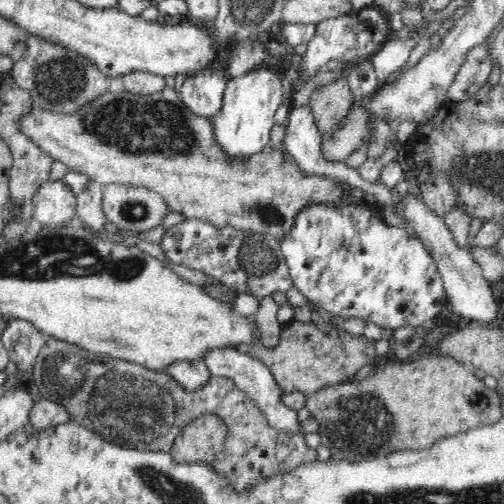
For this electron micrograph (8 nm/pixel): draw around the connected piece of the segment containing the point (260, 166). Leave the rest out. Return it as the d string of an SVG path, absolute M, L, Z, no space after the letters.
M164 87L160 92L149 95L137 95L126 90L115 94L108 90L84 103L74 114L42 110L34 106L28 108L22 116L16 116L15 124L19 125L19 131L24 136L54 160L80 174L88 175L91 181L101 187L110 183L148 187L162 195L172 211L183 213L188 219L200 219L221 227L230 225L237 229L250 229L280 239L292 230L297 214L311 205L332 205L335 208L357 205L358 208L372 208L382 215L382 205L379 205L376 196L359 187L350 186L350 183L342 182L341 179L304 174L295 162L284 160L280 148L254 154L245 164L227 164L219 146L215 144L211 117L196 116L188 111L177 89Z

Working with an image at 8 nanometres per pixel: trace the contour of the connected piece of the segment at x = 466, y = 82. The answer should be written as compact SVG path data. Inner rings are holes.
M488 42L474 46L466 52L466 58L447 90L446 98L450 101L464 101L473 97L486 82L492 72L492 53Z

